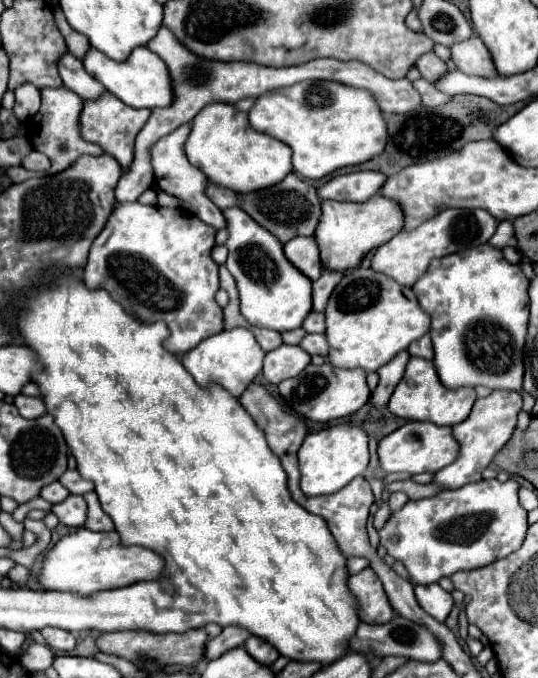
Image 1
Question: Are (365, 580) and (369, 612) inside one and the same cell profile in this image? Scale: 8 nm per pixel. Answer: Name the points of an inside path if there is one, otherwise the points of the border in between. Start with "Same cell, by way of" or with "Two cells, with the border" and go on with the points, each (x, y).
Same cell, by way of (363, 597)

